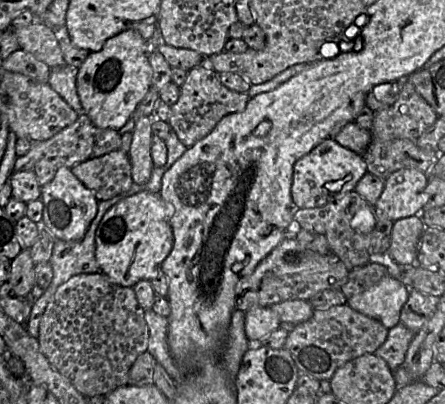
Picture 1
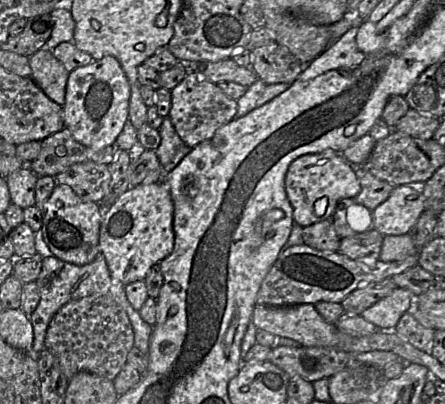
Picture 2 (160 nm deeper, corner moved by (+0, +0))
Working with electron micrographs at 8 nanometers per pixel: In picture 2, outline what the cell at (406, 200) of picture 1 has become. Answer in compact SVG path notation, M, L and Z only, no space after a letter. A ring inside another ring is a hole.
M399 185L372 211L373 228L382 235L409 233L425 210L420 185Z

